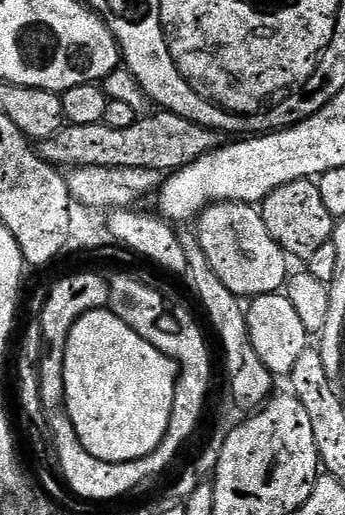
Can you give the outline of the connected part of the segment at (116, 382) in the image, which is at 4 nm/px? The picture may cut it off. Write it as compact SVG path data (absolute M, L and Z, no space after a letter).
M109 308L104 310L90 310L84 316L80 316L80 320L76 320L76 324L68 336L68 344L64 352L66 414L72 420L76 436L82 441L84 448L92 456L96 456L105 462L135 462L138 458L146 458L149 454L153 454L155 450L159 449L162 445L162 441L166 439L166 433L170 427L172 400L174 399L177 383L178 366L176 363L168 356L164 356L164 352L160 352L152 344L148 344L148 340L144 340L144 336L132 332L132 328L128 328L128 324L124 324L124 320L120 320L120 316L113 314Z

